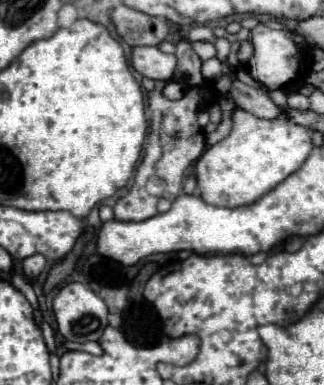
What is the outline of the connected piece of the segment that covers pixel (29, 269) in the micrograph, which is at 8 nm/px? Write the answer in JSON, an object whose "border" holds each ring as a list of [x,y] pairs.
{"border":[[[36,253],[36,255],[30,255],[22,261],[22,271],[28,279],[32,279],[32,277],[38,277],[44,271],[44,265],[46,265],[46,259]]]}

